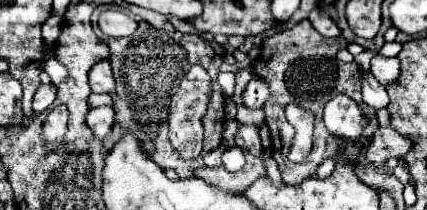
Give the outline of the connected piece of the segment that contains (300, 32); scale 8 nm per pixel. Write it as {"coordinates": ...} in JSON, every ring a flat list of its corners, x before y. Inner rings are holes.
{"coordinates":[[302,20,298,24,294,24,292,30,282,32,278,36,266,38,262,42,262,54,254,60,252,70,264,78,270,84,270,98,264,104,264,112,266,112,266,124,270,128,270,136,272,136,272,158,278,162,282,180,286,184,300,184,302,180,306,180,308,176,314,176,318,164,327,158,333,158,338,150,344,150,344,154,350,162,356,163,357,157,362,152,360,149,350,151,350,147,344,144,340,145,342,140,338,140,334,134,330,134,322,122,322,110,326,106,326,102,338,94,346,94,350,96,354,102,358,102,364,110,368,119,368,124,363,131,365,138,371,138,379,127,374,110,370,110,360,96,360,86,362,86,362,70,352,62,340,62,336,58,336,52,340,48,346,48,348,42,340,36,340,38,324,38,320,36,312,24,308,20],[286,104,298,104,298,106,308,106,312,110,312,114,316,116,316,130,314,130,314,148,308,156,306,162,302,164,292,164,286,158,286,144,290,140,290,124,286,124,284,118,284,106]]}

